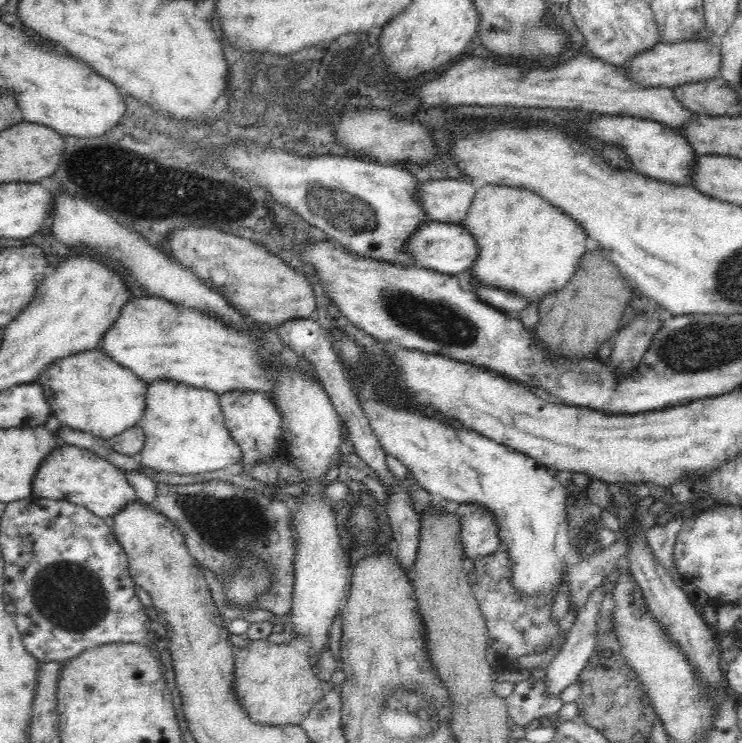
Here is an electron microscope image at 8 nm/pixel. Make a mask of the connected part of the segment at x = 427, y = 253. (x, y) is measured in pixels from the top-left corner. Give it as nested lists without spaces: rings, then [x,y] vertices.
[[[430,220],[417,226],[417,230],[409,237],[405,246],[413,265],[448,275],[457,275],[469,270],[475,262],[477,251],[476,242],[460,224]]]

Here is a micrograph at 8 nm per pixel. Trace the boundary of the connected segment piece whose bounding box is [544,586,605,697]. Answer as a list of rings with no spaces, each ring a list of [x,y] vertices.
[[[600,586],[592,591],[586,604],[577,612],[571,628],[565,633],[564,642],[547,666],[547,674],[544,680],[546,688],[548,688],[548,695],[559,697],[560,692],[579,680],[580,670],[587,664],[587,660],[594,650],[594,644],[596,644],[596,621],[598,610],[600,610],[600,600],[604,595]]]

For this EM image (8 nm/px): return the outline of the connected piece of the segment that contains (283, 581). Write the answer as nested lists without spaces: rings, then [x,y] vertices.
[[[214,479],[211,482],[170,486],[157,484],[154,507],[169,518],[182,533],[184,545],[197,566],[207,568],[223,584],[234,573],[239,572],[239,558],[242,553],[262,561],[270,567],[270,586],[250,600],[248,604],[235,604],[226,596],[225,604],[230,608],[258,608],[272,612],[275,618],[284,618],[292,604],[292,554],[294,537],[288,527],[290,509],[284,500],[271,497],[273,489],[249,490],[234,486],[230,482]]]

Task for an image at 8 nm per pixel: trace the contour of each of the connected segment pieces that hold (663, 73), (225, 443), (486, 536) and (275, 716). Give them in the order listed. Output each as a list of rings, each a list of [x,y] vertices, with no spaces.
[[[661,40],[654,44],[652,48],[642,50],[636,56],[632,56],[626,62],[626,66],[614,65],[632,83],[638,83],[647,87],[666,88],[718,77],[718,66],[720,66],[720,47],[718,42],[680,41],[668,44]]]
[[[172,381],[151,382],[143,417],[137,424],[145,434],[140,452],[142,463],[156,472],[182,476],[222,470],[241,462],[241,446],[224,424],[219,394],[216,391]]]
[[[476,503],[453,506],[453,509],[461,524],[464,558],[474,560],[499,549],[498,529],[488,509]]]
[[[273,639],[251,640],[245,647],[237,649],[232,672],[235,700],[243,706],[253,724],[261,726],[298,726],[307,718],[312,706],[338,687],[324,682],[312,673],[312,663],[308,655],[294,644],[276,643]]]

